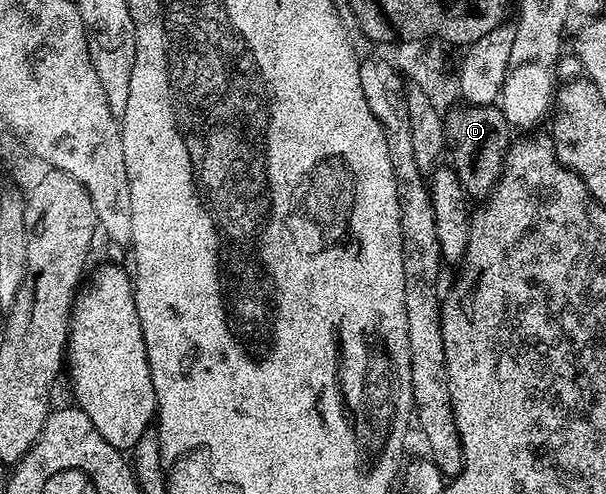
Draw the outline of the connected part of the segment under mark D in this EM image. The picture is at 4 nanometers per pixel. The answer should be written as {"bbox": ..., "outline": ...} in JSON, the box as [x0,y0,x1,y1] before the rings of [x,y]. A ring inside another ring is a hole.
{"bbox":[444,104,511,200],"outline":[[[461,104],[458,110],[444,115],[445,144],[453,171],[459,176],[470,199],[484,200],[493,193],[495,184],[505,167],[505,157],[511,145],[511,127],[500,105],[473,106]]]}

